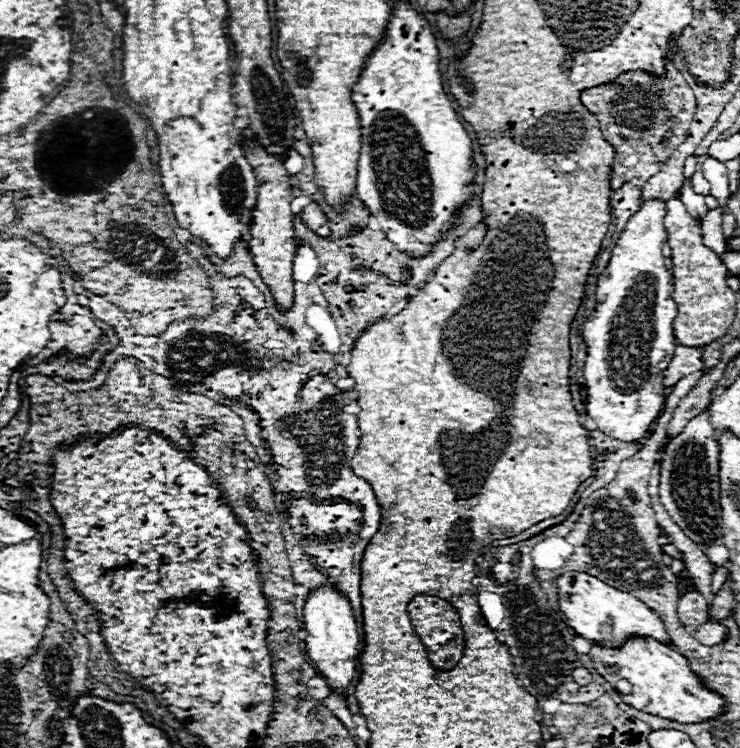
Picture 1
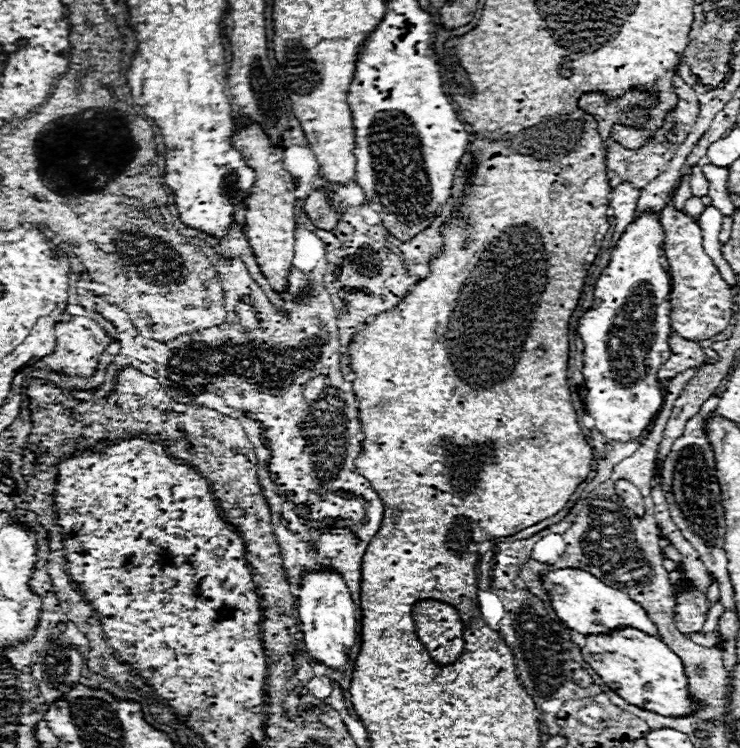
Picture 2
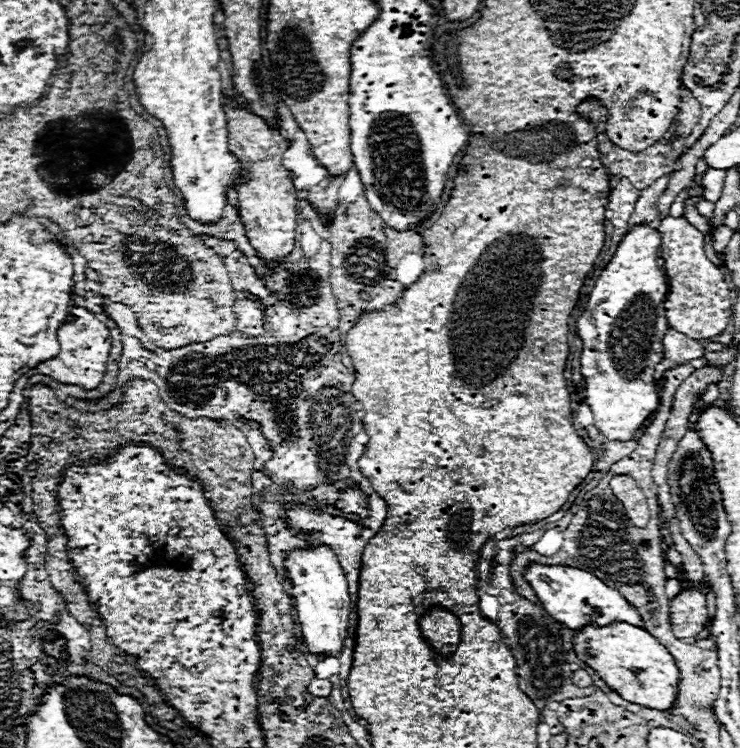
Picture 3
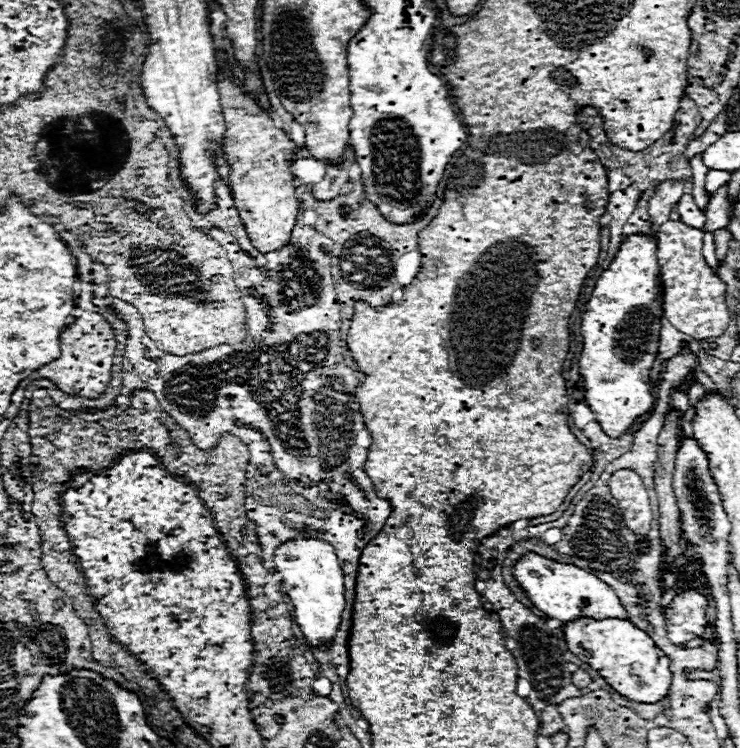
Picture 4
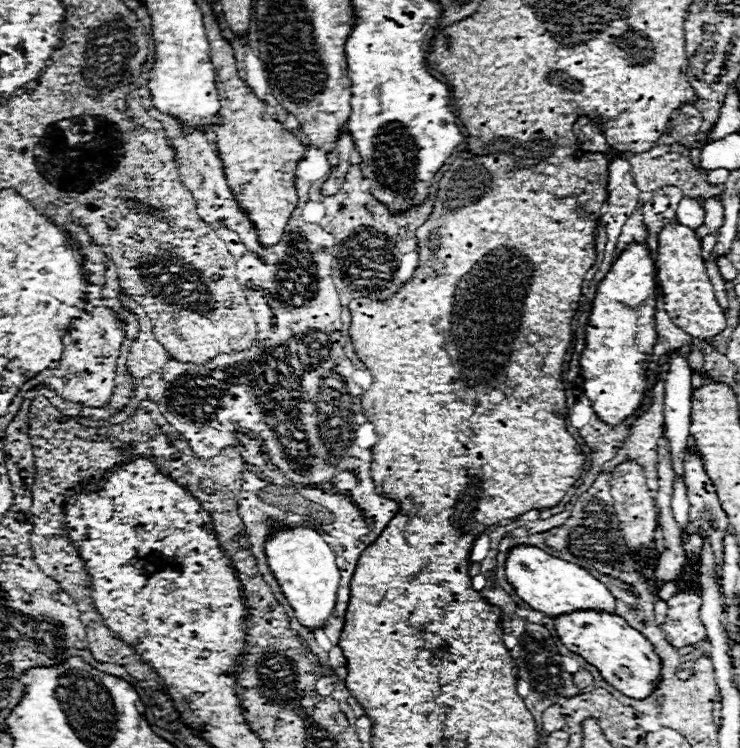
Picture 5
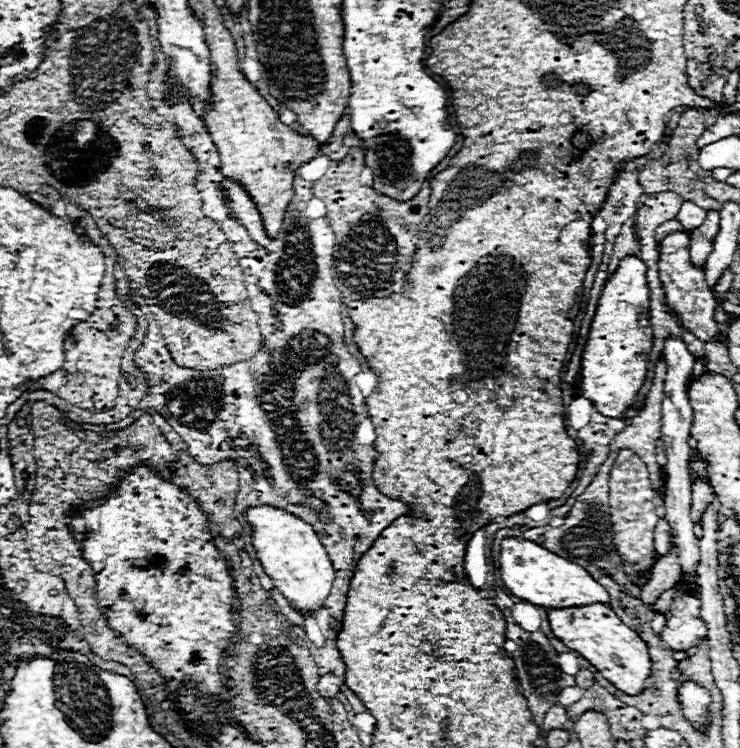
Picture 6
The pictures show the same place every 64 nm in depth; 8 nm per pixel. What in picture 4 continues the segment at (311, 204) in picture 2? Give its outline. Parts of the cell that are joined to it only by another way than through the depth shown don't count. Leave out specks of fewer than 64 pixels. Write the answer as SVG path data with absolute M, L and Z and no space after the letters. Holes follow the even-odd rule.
M348 146L346 158L344 158L344 166L342 168L334 168L332 166L330 172L326 172L326 178L312 188L314 198L316 200L332 200L334 196L338 196L340 194L340 186L348 180L348 170L350 170L352 162L354 162L354 152Z

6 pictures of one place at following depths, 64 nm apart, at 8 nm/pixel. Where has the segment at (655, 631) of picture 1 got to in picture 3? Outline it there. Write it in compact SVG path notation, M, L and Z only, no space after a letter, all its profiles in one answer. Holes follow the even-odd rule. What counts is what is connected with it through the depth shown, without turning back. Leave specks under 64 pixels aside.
M530 564L524 572L526 580L538 594L544 610L558 622L566 624L570 630L584 628L586 624L594 626L606 626L612 624L614 620L626 620L626 624L638 624L644 628L644 622L634 610L634 606L614 588L606 586L600 578L594 574L572 568L572 566L542 566L542 564Z

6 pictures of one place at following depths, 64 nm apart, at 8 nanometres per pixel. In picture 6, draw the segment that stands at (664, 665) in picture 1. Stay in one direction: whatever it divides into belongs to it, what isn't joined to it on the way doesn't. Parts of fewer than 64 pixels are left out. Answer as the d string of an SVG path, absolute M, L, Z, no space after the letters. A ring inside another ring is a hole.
M590 604L590 606L576 606L576 608L562 608L562 610L548 610L550 626L556 638L560 638L570 650L580 652L598 672L618 690L626 694L640 694L644 692L644 680L652 672L652 660L648 656L648 644L630 628L626 626L610 606L604 604Z

